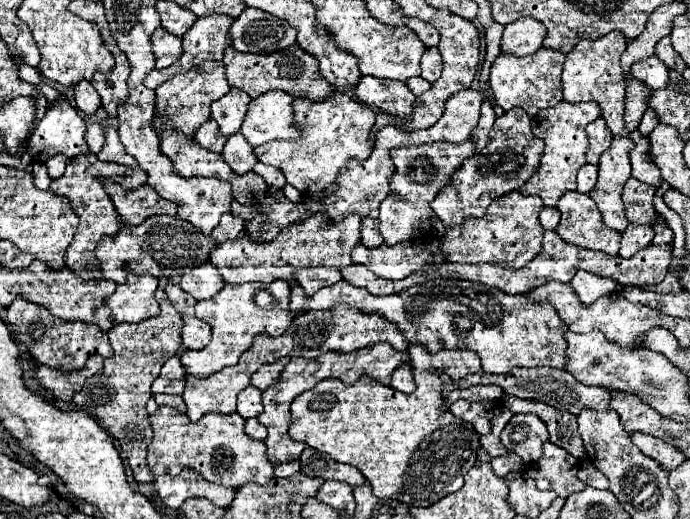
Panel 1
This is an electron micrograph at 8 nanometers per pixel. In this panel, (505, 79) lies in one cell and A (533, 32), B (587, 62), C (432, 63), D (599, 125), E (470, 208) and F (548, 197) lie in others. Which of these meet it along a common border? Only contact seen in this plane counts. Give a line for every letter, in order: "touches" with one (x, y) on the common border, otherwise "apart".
A: touches (523, 55)
B: touches (560, 78)
C: apart
D: apart
E: touches (522, 109)
F: touches (547, 107)

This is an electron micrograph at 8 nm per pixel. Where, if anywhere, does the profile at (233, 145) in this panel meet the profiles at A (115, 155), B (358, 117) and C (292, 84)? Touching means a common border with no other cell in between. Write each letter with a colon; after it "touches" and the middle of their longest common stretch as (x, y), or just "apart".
A: apart
B: touches (255, 155)
C: apart

